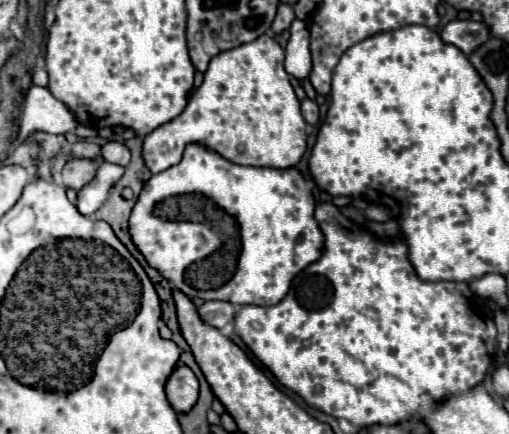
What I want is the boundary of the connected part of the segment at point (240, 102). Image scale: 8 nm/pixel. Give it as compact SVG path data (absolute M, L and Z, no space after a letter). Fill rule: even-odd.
M267 34L259 36L251 44L241 44L211 58L211 64L203 76L203 84L189 98L187 108L175 120L161 124L143 140L143 160L145 166L157 174L175 166L187 144L201 144L203 148L217 152L225 160L239 166L257 166L257 168L293 168L307 150L307 122L301 116L299 100L289 82L289 74L283 68L283 48L279 42Z

